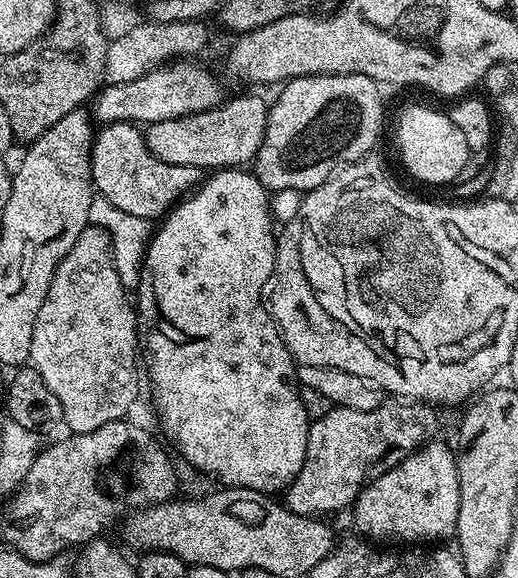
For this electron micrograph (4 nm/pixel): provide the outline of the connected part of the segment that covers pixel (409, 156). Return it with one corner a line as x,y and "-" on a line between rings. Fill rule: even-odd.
409,106
401,114
401,119
397,122
397,146
401,149
401,162
409,169
409,174
413,178
418,178
421,182
430,182
433,186
441,186
452,183
462,177
465,165
471,161
471,155
467,148
467,140
463,140
463,132
455,128
455,124
450,120
448,113
432,110
429,106

